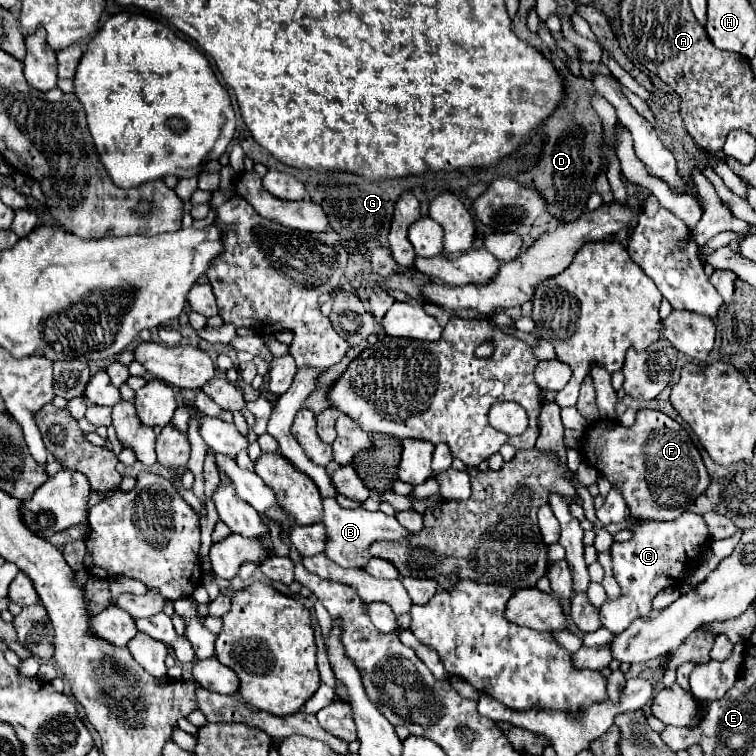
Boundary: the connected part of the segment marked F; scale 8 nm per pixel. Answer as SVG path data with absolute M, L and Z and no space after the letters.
M639 409L631 427L599 419L585 429L583 457L621 491L627 509L637 519L677 519L709 485L707 469L689 433L669 415Z

